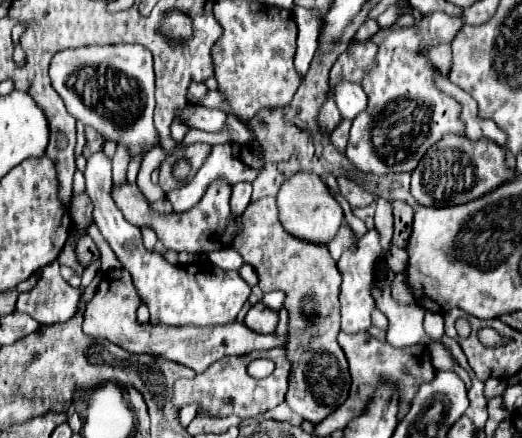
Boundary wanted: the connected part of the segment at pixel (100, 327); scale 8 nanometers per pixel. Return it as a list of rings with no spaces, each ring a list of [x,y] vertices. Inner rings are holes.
[[[123,268],[109,270],[101,284],[87,304],[83,330],[85,334],[93,338],[107,338],[109,342],[121,346],[123,350],[131,354],[153,354],[167,358],[171,362],[183,364],[197,374],[207,370],[215,360],[223,356],[245,356],[253,350],[273,350],[273,348],[285,348],[287,336],[275,336],[275,334],[257,334],[251,328],[247,328],[241,322],[231,322],[223,326],[167,326],[167,324],[141,324],[137,322],[137,308],[141,304],[141,298],[133,286],[131,274]]]

